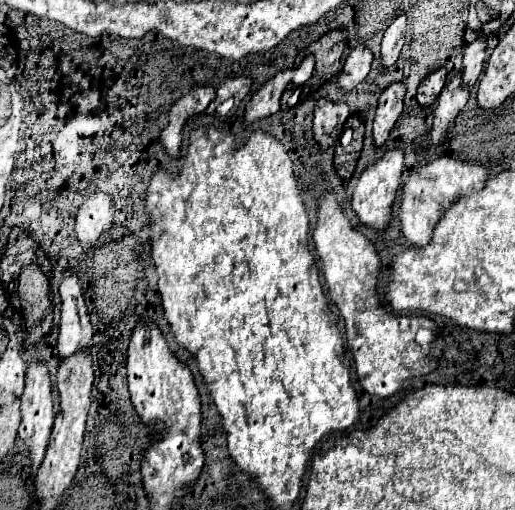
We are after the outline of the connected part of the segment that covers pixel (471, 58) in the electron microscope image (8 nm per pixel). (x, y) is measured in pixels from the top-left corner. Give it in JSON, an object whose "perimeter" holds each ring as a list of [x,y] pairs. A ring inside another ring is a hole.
{"perimeter":[[[479,36],[473,44],[469,44],[469,48],[465,50],[463,56],[463,70],[461,70],[461,86],[471,90],[473,84],[477,82],[481,70],[483,70],[483,62],[485,62],[485,38]]]}

